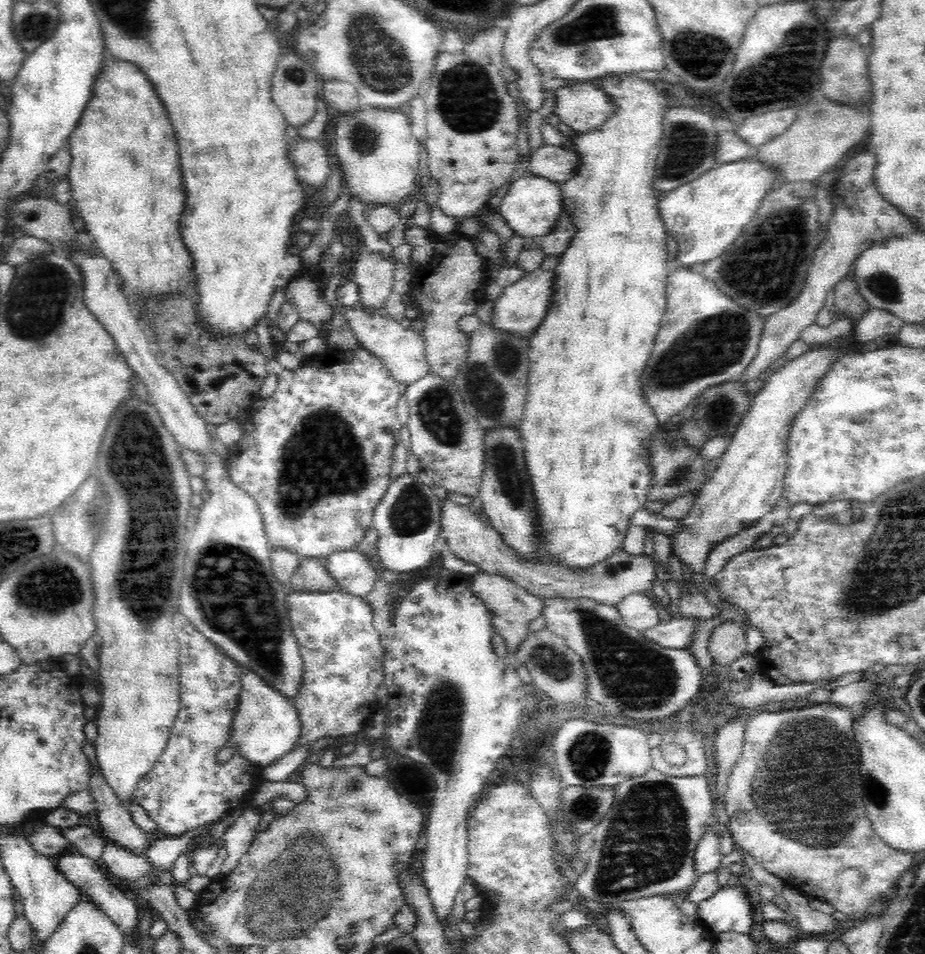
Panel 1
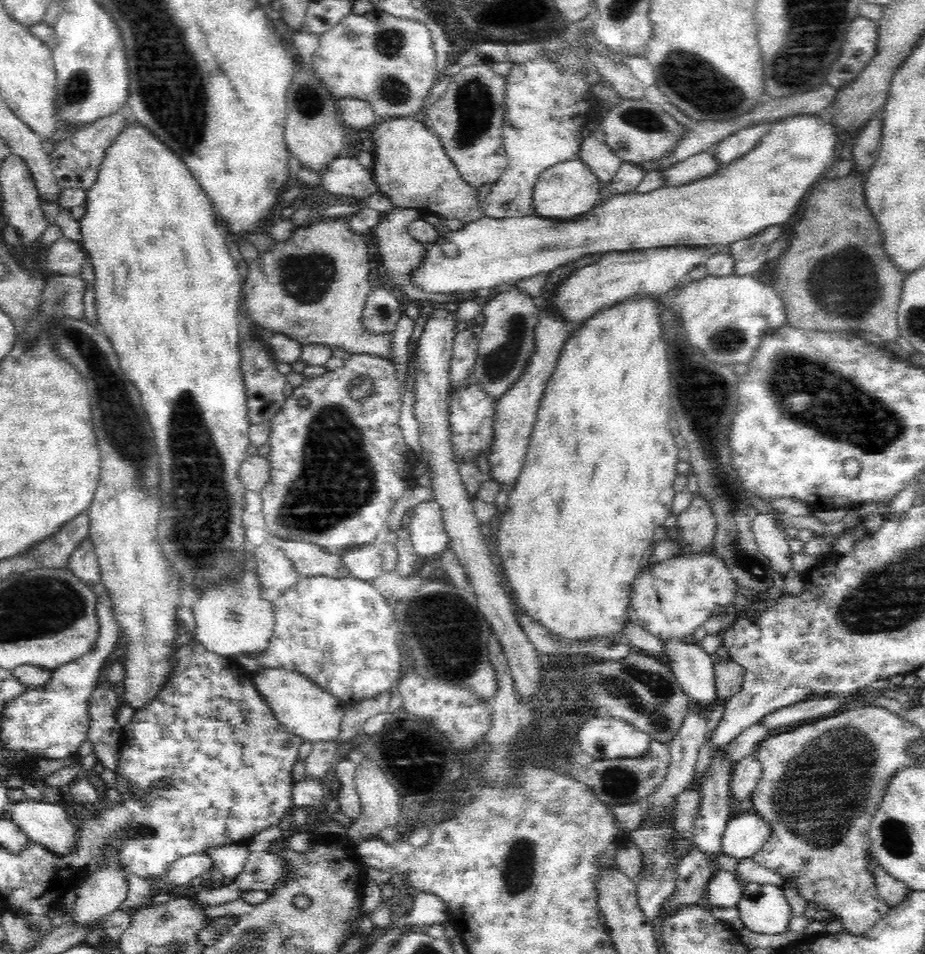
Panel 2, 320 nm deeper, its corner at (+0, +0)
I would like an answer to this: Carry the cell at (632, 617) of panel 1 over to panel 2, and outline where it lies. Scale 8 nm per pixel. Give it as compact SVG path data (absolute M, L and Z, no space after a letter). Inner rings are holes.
M680 640L662 641L665 644L665 662L676 676L684 692L692 700L693 705L706 706L715 704L719 699L716 685L714 684L714 655L705 652L699 645L686 644Z

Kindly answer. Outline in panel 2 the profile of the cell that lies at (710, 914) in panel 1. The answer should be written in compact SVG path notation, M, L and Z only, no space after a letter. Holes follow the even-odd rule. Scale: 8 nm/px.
M748 883L736 907L743 928L765 935L789 931L793 914L784 897L783 886Z

